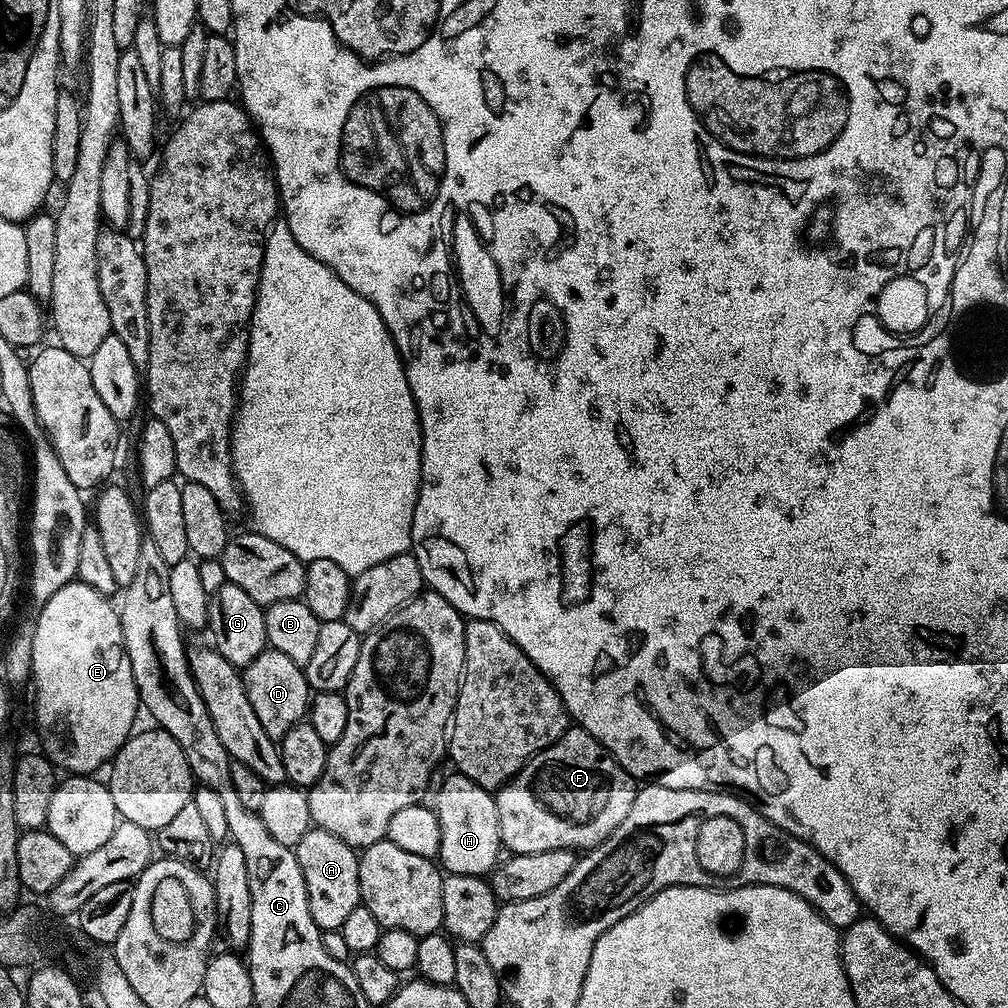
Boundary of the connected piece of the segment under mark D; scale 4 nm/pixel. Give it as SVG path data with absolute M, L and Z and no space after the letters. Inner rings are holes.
M267 647L262 654L258 654L258 658L254 658L254 662L243 669L242 675L250 706L254 706L254 714L258 714L262 730L266 730L272 740L279 742L286 730L305 719L310 703L310 689L303 667L290 662L286 654L278 654L278 650Z

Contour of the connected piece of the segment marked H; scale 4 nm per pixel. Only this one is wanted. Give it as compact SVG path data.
M453 771L451 775L436 788L434 811L442 830L439 867L448 874L487 877L502 853L495 795L460 772Z

